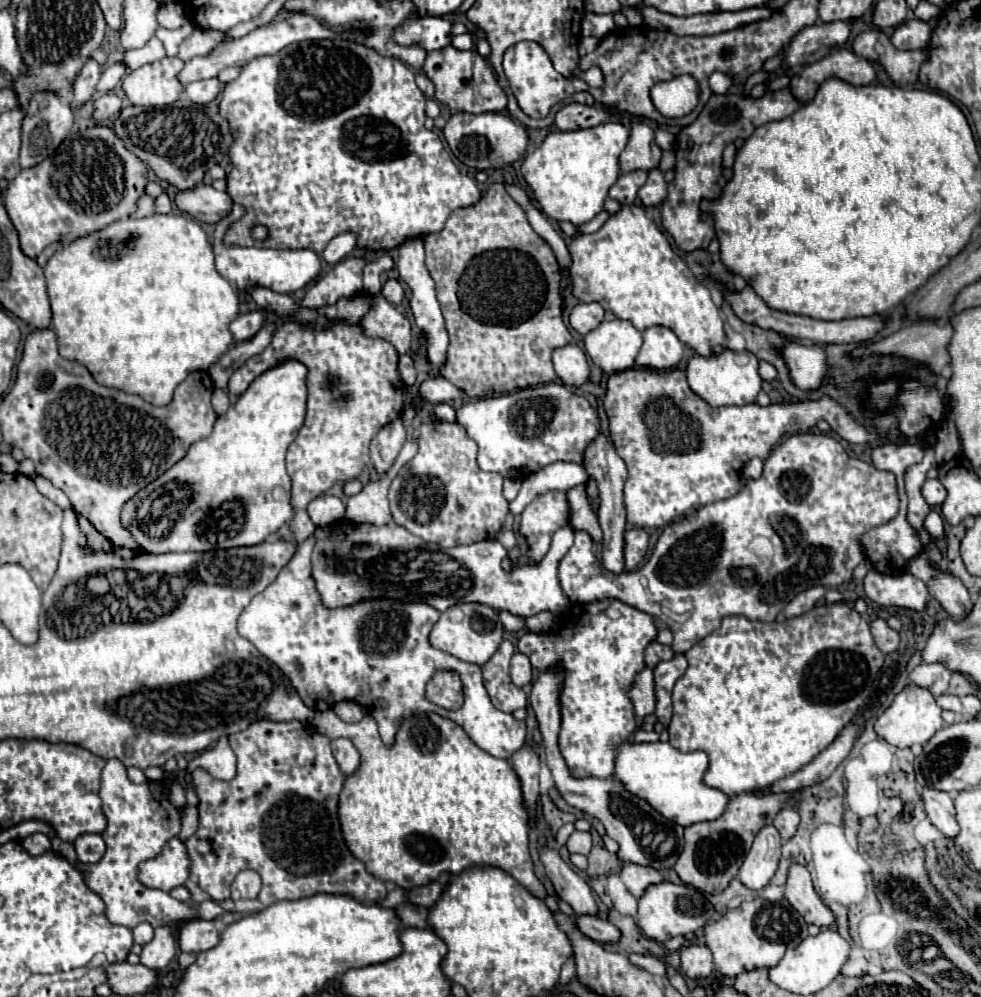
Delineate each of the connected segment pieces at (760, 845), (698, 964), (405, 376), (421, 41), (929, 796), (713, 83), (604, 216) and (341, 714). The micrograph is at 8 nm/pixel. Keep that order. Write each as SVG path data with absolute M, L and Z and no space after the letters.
M764 826L756 834L754 844L738 872L740 882L752 890L762 890L778 868L780 846L782 846L782 838L778 830L774 826Z
M702 944L684 948L682 954L680 954L680 958L682 958L682 970L686 972L688 978L694 978L694 980L708 978L712 974L712 970L714 970L712 954Z
M410 354L400 356L398 370L400 370L402 380L406 382L406 386L412 386L412 384L416 382L416 368L414 368L414 360L412 360L412 356L410 356Z
M416 18L400 24L392 38L400 46L420 46L426 52L440 50L450 44L452 22L446 18Z
M924 788L924 808L926 808L926 816L930 818L930 822L948 838L956 838L956 834L960 832L960 826L956 822L956 814L954 814L954 804L948 792L940 792L940 790L926 790Z
M712 74L710 76L710 88L716 94L726 94L730 86L732 86L732 82L730 82L730 78L726 78L726 74Z
M602 210L594 220L586 222L586 224L582 224L582 226L578 228L578 236L580 236L580 234L594 234L594 232L596 232L608 218L610 218L610 214L608 214L606 210Z
M338 702L338 706L334 706L332 710L344 722L360 722L366 714L366 710L362 710L362 706L354 706L354 702Z

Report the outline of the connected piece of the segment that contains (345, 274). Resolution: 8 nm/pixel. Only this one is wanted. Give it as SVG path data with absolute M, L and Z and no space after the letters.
M344 258L334 264L312 288L306 290L300 306L302 308L320 308L334 304L342 296L354 296L362 290L362 258Z

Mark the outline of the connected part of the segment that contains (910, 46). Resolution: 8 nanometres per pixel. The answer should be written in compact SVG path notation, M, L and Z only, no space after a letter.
M906 20L902 26L896 26L892 34L892 42L900 50L918 50L928 48L928 42L932 38L932 28L922 20Z

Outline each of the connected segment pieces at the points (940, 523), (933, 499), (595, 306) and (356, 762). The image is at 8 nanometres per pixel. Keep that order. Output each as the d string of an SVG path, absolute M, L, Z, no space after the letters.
M932 510L932 512L926 516L924 526L926 526L926 532L930 534L932 540L936 540L936 538L940 538L940 536L944 534L944 520L942 520L942 516L940 516L936 510Z
M926 480L922 486L922 496L930 506L938 506L946 498L946 488L938 480Z
M598 302L576 304L570 314L570 326L582 336L586 336L590 330L594 330L602 320L604 320L604 310Z
M348 738L332 740L332 752L344 776L352 776L360 768L360 750Z

